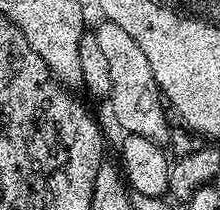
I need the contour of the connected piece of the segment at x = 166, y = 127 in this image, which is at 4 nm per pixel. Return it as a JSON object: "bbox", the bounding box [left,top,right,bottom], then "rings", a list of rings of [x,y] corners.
{"bbox":[95,20,171,142],"rings":[[[102,20],[100,24],[95,32],[111,71],[111,95],[108,100],[113,104],[113,117],[118,127],[125,133],[143,135],[143,139],[164,142],[169,136],[171,125],[165,122],[166,106],[161,89],[155,83],[155,75],[151,72],[151,63],[147,63],[147,55],[143,55],[139,43],[135,43],[135,39],[131,39],[131,35],[127,35],[119,23]]]}

